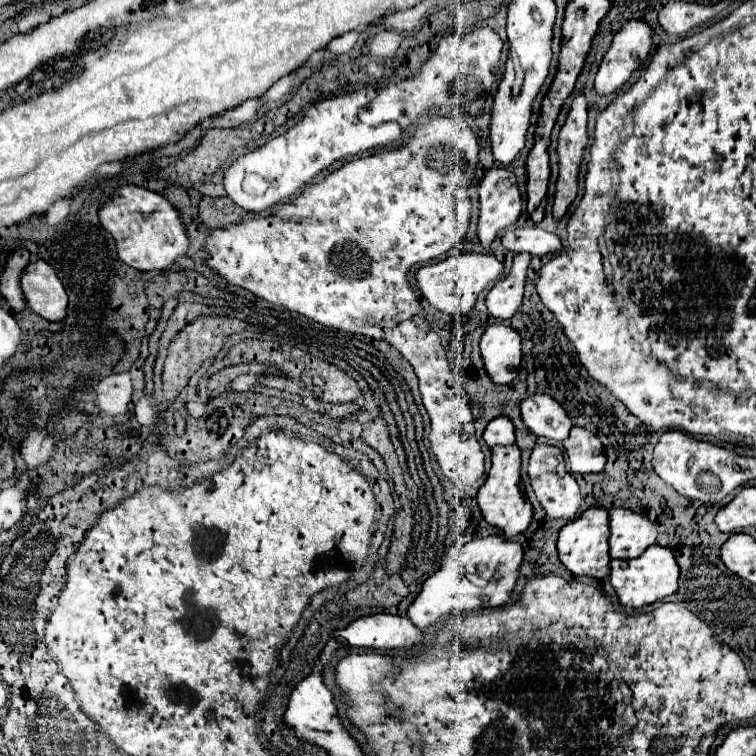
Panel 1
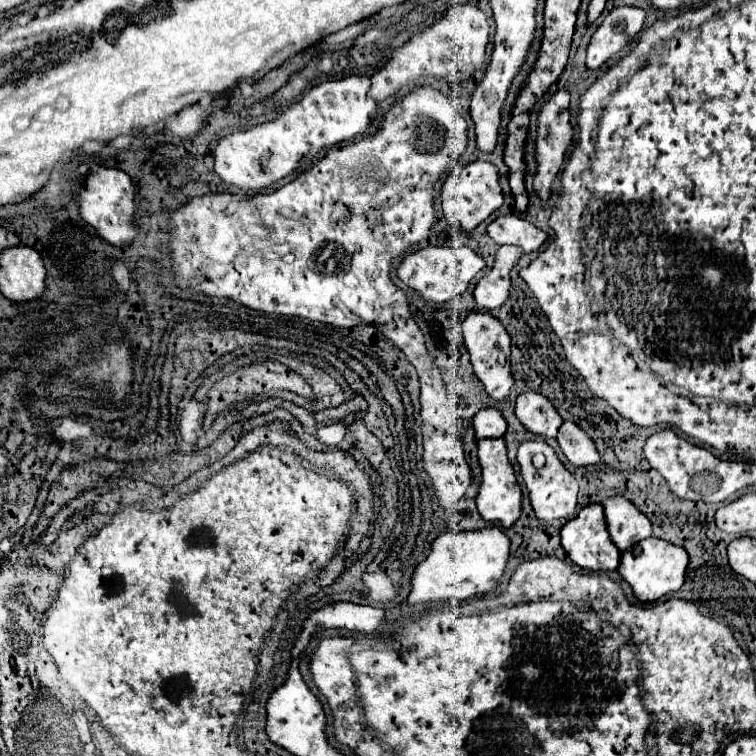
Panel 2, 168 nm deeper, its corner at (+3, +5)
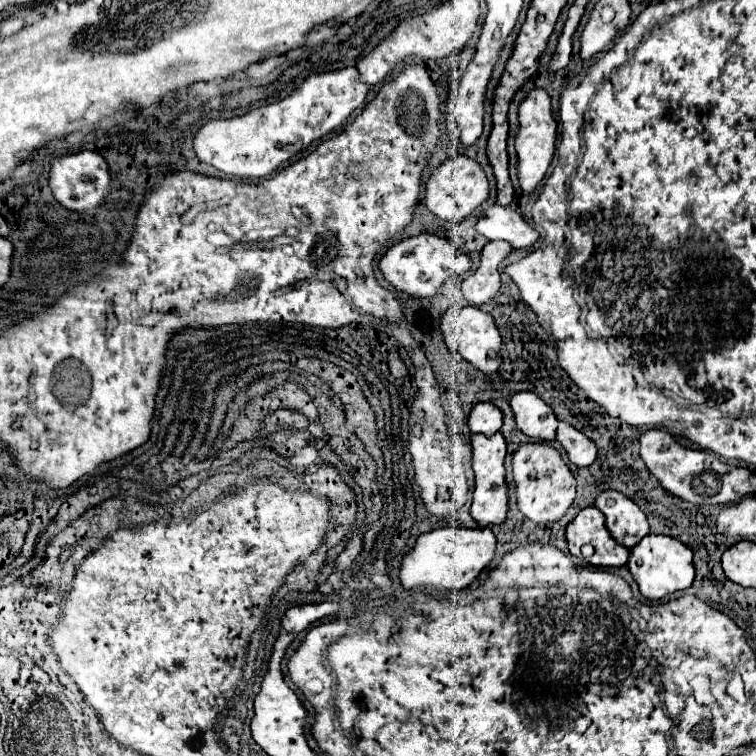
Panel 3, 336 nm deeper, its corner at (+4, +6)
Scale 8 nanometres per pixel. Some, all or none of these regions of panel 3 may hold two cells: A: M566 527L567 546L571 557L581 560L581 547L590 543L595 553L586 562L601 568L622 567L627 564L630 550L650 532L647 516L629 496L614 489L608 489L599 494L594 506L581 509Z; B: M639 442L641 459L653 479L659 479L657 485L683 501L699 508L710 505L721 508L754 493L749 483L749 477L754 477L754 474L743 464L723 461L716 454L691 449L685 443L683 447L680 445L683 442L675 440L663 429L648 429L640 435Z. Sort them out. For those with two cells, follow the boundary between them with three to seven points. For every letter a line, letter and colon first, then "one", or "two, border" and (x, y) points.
A: two, border (594, 505), (603, 515), (604, 525), (608, 532), (629, 550)
B: one

